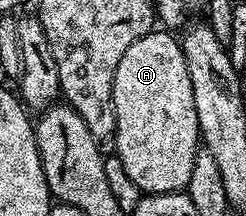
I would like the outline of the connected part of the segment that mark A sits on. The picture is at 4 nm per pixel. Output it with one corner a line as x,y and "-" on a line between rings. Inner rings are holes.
153,30
138,38
138,42
122,54
122,62
118,62
112,97
116,115
114,152
126,174
130,174
134,186
138,186
144,194
185,191
194,167
194,154
202,146
202,141
198,110
194,110
194,90
190,90
190,70
186,70
186,58
180,49
179,39
168,30

